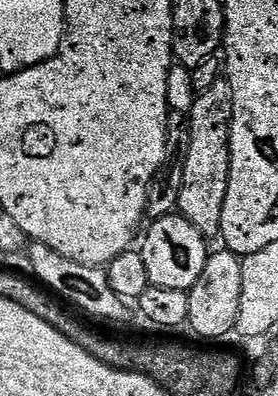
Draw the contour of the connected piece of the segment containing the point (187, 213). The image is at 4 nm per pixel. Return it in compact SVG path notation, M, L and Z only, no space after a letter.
M224 78L212 82L212 90L204 90L194 97L194 105L188 113L190 141L188 158L184 158L184 182L180 190L177 211L200 234L207 238L221 233L220 218L224 210L224 198L230 177L230 123L232 122L232 86Z

